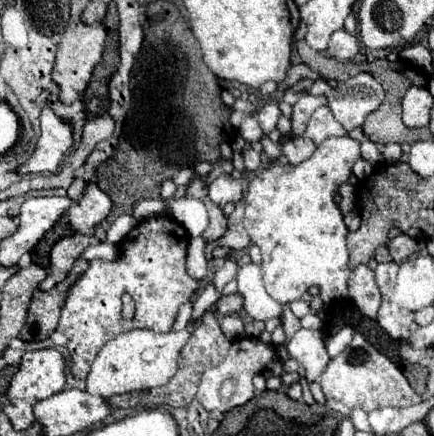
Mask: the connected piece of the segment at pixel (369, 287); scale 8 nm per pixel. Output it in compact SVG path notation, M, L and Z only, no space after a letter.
M358 265L348 279L348 297L358 305L358 309L370 317L376 319L378 307L380 307L380 291L374 279L374 273L366 265Z

